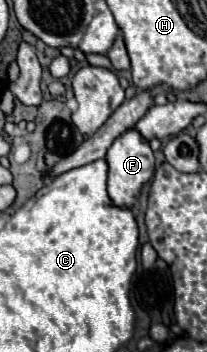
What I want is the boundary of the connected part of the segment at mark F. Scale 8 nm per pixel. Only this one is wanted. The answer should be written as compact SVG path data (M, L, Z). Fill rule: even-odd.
M128 130L122 136L114 140L114 144L106 152L106 162L110 166L108 170L108 196L114 206L118 208L134 208L138 202L138 194L142 192L142 186L154 176L154 154L150 146L142 140L142 136L136 130Z

